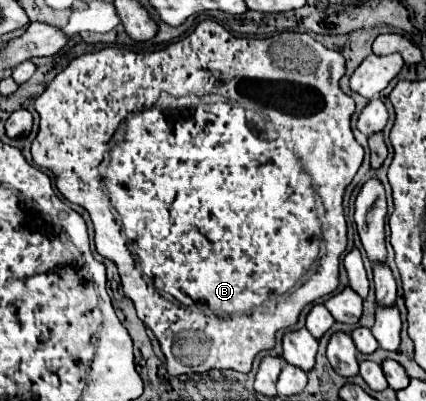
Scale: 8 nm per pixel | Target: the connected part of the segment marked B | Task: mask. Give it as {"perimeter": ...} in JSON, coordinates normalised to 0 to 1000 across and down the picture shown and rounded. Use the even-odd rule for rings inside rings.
{"perimeter":[[[484,47],[484,52],[474,52],[474,57],[465,57],[465,62],[460,62],[460,72],[455,72],[455,77],[451,77],[451,82],[446,82],[446,87],[441,87],[441,92],[432,92],[432,97],[423,97],[423,102],[413,102],[413,107],[399,107],[399,112],[394,112],[394,117],[390,117],[390,122],[371,122],[371,125],[364,125],[364,127],[347,127],[347,132],[336,132],[336,130],[317,130],[317,127],[310,127],[310,125],[305,125],[305,122],[296,122],[296,120],[284,120],[284,117],[272,117],[272,115],[261,115],[261,112],[258,112],[258,115],[251,115],[251,117],[244,117],[244,120],[239,120],[239,122],[235,122],[235,127],[225,127],[225,132],[207,132],[207,137],[192,137],[192,142],[178,142],[178,147],[169,147],[169,152],[164,152],[164,157],[160,157],[160,167],[155,167],[155,172],[150,172],[150,177],[146,177],[146,182],[136,182],[136,187],[131,187],[131,192],[127,192],[127,197],[122,197],[122,207],[117,207],[117,212],[113,212],[113,217],[108,217],[108,227],[103,227],[103,232],[99,232],[99,237],[94,237],[94,242],[89,242],[89,247],[85,247],[85,252],[80,252],[80,272],[85,272],[85,277],[89,277],[89,287],[94,287],[94,327],[89,327],[89,337],[85,337],[85,347],[80,347],[80,352],[75,352],[75,401],[80,401],[80,406],[85,406],[85,411],[89,411],[89,416],[103,416],[103,421],[117,421],[117,426],[122,426],[122,431],[127,431],[127,441],[131,441],[131,466],[136,466],[136,476],[141,476],[141,481],[146,481],[146,486],[150,486],[150,491],[155,491],[155,496],[160,496],[160,501],[164,501],[164,506],[178,506],[178,511],[192,511],[192,516],[197,516],[197,521],[202,521],[202,526],[207,526],[207,531],[211,531],[211,546],[216,546],[216,556],[221,556],[221,576],[225,576],[225,626],[230,626],[230,631],[235,631],[235,636],[239,636],[239,641],[244,641],[244,646],[258,646],[258,651],[263,651],[263,656],[272,656],[272,666],[277,666],[277,681],[282,681],[282,696],[286,696],[286,726],[291,726],[291,736],[296,736],[296,741],[300,741],[300,746],[305,746],[305,751],[310,751],[310,756],[315,756],[315,766],[319,766],[319,786],[324,786],[324,791],[329,791],[329,796],[333,796],[333,805],[338,805],[338,810],[343,810],[343,815],[347,815],[347,820],[352,820],[352,825],[357,825],[357,830],[362,830],[362,840],[366,840],[366,845],[371,845],[371,855],[376,855],[376,865],[380,865],[380,875],[385,875],[385,890],[390,890],[390,925],[394,925],[394,935],[432,935],[432,930],[484,930],[484,925],[488,925],[488,920],[516,920],[516,925],[526,925],[526,920],[549,920],[549,925],[563,925],[563,930],[582,930],[582,925],[587,925],[587,920],[592,920],[592,905],[596,905],[596,895],[601,895],[601,885],[606,885],[606,880],[615,880],[615,875],[634,875],[634,870],[643,870],[643,860],[648,860],[648,825],[657,825],[657,820],[681,820],[681,815],[690,815],[690,810],[695,810],[695,805],[700,805],[700,791],[704,791],[704,781],[709,781],[709,771],[714,771],[714,766],[718,766],[718,761],[723,761],[723,756],[737,756],[737,751],[742,751],[742,746],[751,746],[751,741],[761,741],[761,736],[770,736],[770,731],[779,731],[779,726],[784,726],[784,721],[789,721],[789,716],[793,716],[793,641],[798,641],[798,636],[803,636],[803,631],[808,631],[808,621],[812,621],[812,613],[815,613],[815,556],[812,556],[812,546],[808,546],[808,521],[803,521],[803,491],[808,491],[808,476],[812,476],[812,466],[817,466],[817,461],[822,461],[822,451],[826,451],[826,441],[831,441],[831,436],[836,436],[836,426],[840,426],[840,421],[845,421],[845,411],[850,411],[850,397],[854,397],[854,372],[850,372],[850,362],[845,362],[845,357],[840,357],[840,352],[836,352],[836,347],[831,347],[831,337],[826,337],[826,322],[822,322],[822,292],[826,292],[826,282],[831,282],[831,252],[826,252],[826,242],[817,242],[817,237],[812,237],[812,232],[803,232],[803,222],[798,222],[798,217],[793,217],[793,202],[798,202],[798,192],[803,192],[803,187],[808,187],[808,182],[812,182],[812,162],[808,162],[808,142],[803,142],[803,137],[798,137],[798,132],[793,132],[793,127],[779,127],[779,122],[765,122],[765,117],[761,117],[761,112],[756,112],[756,107],[746,107],[746,102],[742,102],[742,97],[737,97],[737,92],[732,92],[732,87],[723,87],[723,82],[685,82],[685,77],[667,77],[667,82],[648,82],[648,92],[629,92],[629,97],[624,97],[624,95],[620,95],[620,97],[613,97],[613,95],[603,95],[603,92],[549,92],[549,87],[540,87],[540,82],[535,82],[535,77],[531,77],[531,72],[526,72],[526,67],[521,67],[521,62],[512,62],[512,57],[507,57],[507,52],[498,52],[498,47]],[[444,234],[458,234],[458,237],[462,237],[462,239],[467,239],[467,242],[465,242],[465,247],[460,247],[460,252],[446,252],[446,257],[451,257],[451,262],[446,262],[446,267],[441,267],[441,262],[437,262],[437,267],[432,267],[432,262],[427,262],[427,252],[413,252],[413,242],[415,242],[415,244],[418,244],[418,242],[430,242],[430,239],[439,239],[439,237],[444,237]],[[648,322],[662,322],[662,332],[671,332],[671,342],[676,342],[676,362],[681,362],[681,367],[685,367],[685,372],[690,372],[690,377],[695,377],[695,382],[700,382],[700,387],[704,387],[704,392],[709,392],[709,397],[704,397],[704,392],[700,392],[700,387],[695,387],[695,382],[690,382],[690,377],[685,377],[685,372],[681,372],[681,367],[676,367],[676,362],[671,362],[671,352],[667,352],[667,347],[662,347],[662,342],[657,342],[657,332],[653,332],[653,327],[648,327]],[[258,506],[263,506],[263,511],[268,511],[268,526],[272,526],[272,551],[277,551],[277,561],[282,561],[282,571],[286,571],[286,581],[291,581],[291,591],[296,591],[296,601],[300,601],[300,606],[296,606],[296,601],[291,601],[291,591],[286,591],[286,581],[282,581],[282,571],[277,571],[277,561],[272,561],[272,551],[268,551],[268,536],[263,536],[263,511],[258,511]],[[756,601],[765,601],[765,631],[761,631],[761,641],[756,641],[756,646],[751,646],[751,651],[746,651],[746,641],[751,641],[751,616],[756,616]],[[742,651],[746,651],[746,656],[751,656],[751,676],[746,676],[746,681],[742,681],[742,686],[732,686],[732,696],[728,696],[728,701],[723,701],[723,706],[718,706],[718,711],[709,711],[709,721],[690,721],[690,711],[700,711],[700,701],[704,701],[704,696],[709,696],[709,691],[714,691],[714,686],[718,686],[718,681],[723,681],[723,676],[728,676],[728,666],[732,666],[732,661],[737,661],[737,656],[742,656]],[[333,686],[338,686],[338,691],[343,691],[343,701],[352,701],[352,706],[357,706],[357,711],[362,711],[362,716],[366,716],[366,721],[371,721],[371,726],[376,726],[376,731],[390,731],[390,736],[399,736],[399,741],[404,741],[404,746],[408,746],[408,751],[413,751],[413,756],[423,756],[423,761],[427,761],[427,766],[423,766],[423,761],[413,761],[413,756],[404,756],[404,751],[394,751],[394,746],[385,746],[385,741],[376,741],[376,731],[371,731],[371,726],[366,726],[366,721],[362,721],[362,716],[352,716],[352,711],[343,711],[343,701],[338,701],[338,696],[333,696]],[[455,756],[474,756],[474,761],[484,761],[484,766],[488,766],[488,771],[493,771],[493,776],[502,776],[502,781],[516,781],[516,786],[545,786],[545,791],[531,791],[531,796],[521,796],[521,791],[507,791],[507,786],[460,786],[460,781],[441,781],[441,776],[437,776],[437,771],[432,771],[432,766],[446,766],[446,761],[455,761]]]}

